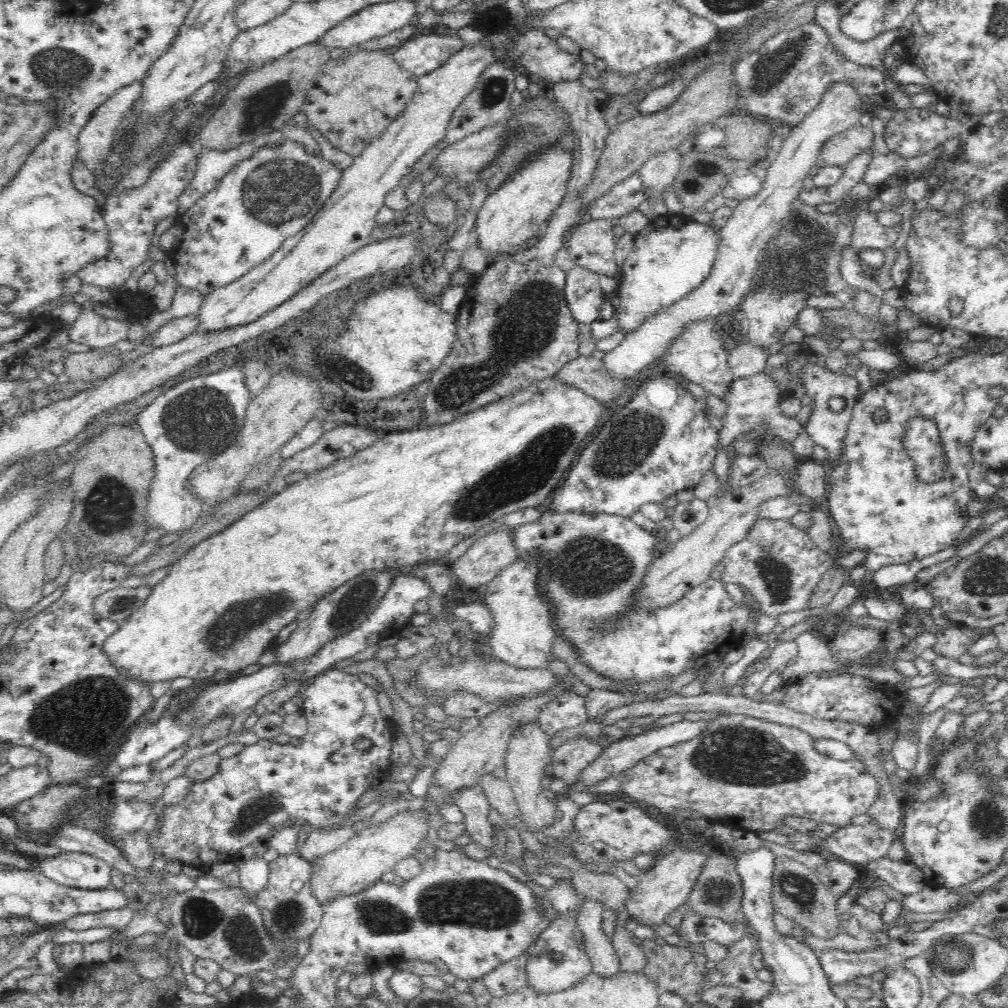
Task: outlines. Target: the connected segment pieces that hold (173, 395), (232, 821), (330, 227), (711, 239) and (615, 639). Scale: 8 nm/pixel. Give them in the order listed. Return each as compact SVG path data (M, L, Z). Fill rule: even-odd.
M232 366L222 372L209 373L206 376L188 376L179 385L158 395L150 405L134 418L144 433L146 442L154 453L154 478L148 494L146 523L148 528L162 528L169 533L186 532L202 514L202 501L198 495L186 488L186 480L198 466L226 450L245 423L245 414L249 406L248 387L244 382L242 366Z
M332 668L318 677L313 678L313 680L303 687L302 691L298 694L303 698L302 711L307 718L307 732L303 737L302 744L300 746L293 746L292 744L277 744L274 740L260 740L257 744L246 745L237 755L233 755L229 758L222 759L220 762L220 768L218 772L210 778L210 780L198 781L192 784L190 792L186 794L186 798L176 804L176 806L170 806L169 804L163 804L159 801L154 806L154 813L160 813L158 819L160 819L160 828L150 832L148 834L148 841L150 841L150 849L152 849L152 854L160 853L166 862L169 860L174 860L180 862L182 865L189 866L200 866L200 864L214 864L215 862L237 861L241 855L240 850L248 844L252 844L260 836L264 836L270 831L272 826L286 824L289 820L302 818L306 820L307 824L314 828L322 828L327 826L338 827L340 822L350 816L354 811L356 811L356 801L364 792L369 790L369 786L373 781L382 781L387 779L390 773L391 767L394 765L393 761L390 759L393 736L392 730L388 727L388 718L380 711L380 706L378 705L378 695L376 691L370 686L366 686L359 676L354 676L354 674L346 674L344 670L337 670ZM359 739L368 739L372 743L372 748L370 750L359 750L357 744Z
M464 45L448 58L446 64L417 78L418 92L410 98L406 110L390 124L381 138L375 139L362 154L354 157L352 165L343 170L340 186L309 224L287 238L271 258L203 298L197 312L199 323L195 332L216 332L256 322L266 312L296 296L318 276L334 269L344 258L372 242L372 232L378 226L376 215L384 206L387 194L403 183L428 150L444 140L454 110L474 90L486 66L498 62L499 55L494 47L485 49L483 45L474 45L468 48Z
M659 222L648 224L635 235L634 247L620 269L621 279L615 292L620 303L617 308L619 331L632 332L642 323L658 314L664 307L672 306L678 300L686 298L694 288L698 288L711 273L719 251L719 238L711 226L689 222L679 228Z
M547 511L536 521L520 524L513 528L513 541L520 554L537 555L540 557L540 565L543 568L541 590L546 601L551 606L552 622L558 634L574 645L576 648L574 656L580 658L581 662L593 672L604 677L622 681L622 683L625 681L628 681L628 683L646 683L660 681L667 677L668 679L671 677L675 678L687 670L696 670L698 676L701 676L704 682L706 682L708 678L705 675L713 662L722 661L731 650L738 649L747 641L745 633L751 624L753 605L744 600L742 606L737 606L725 589L725 583L722 580L714 580L711 577L707 578L702 584L695 586L690 593L684 595L679 602L658 611L648 612L644 607L638 607L638 596L636 596L636 592L640 590L639 586L642 584L643 576L646 574L648 565L656 559L656 556L654 556L654 546L658 544L658 538L652 532L642 530L630 517L606 513L552 513Z

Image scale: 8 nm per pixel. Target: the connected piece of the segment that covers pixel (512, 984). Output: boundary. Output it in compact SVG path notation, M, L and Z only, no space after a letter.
M529 952L519 954L516 958L498 965L485 974L480 981L487 986L493 997L500 998L528 986L526 961Z

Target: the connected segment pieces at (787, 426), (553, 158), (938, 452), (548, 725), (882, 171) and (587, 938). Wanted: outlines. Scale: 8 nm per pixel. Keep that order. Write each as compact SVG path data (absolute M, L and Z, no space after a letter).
M760 372L748 378L734 379L729 386L728 394L721 400L726 403L726 412L721 417L722 429L718 431L718 454L714 458L713 469L722 484L726 485L729 477L729 459L726 452L726 447L742 432L753 432L759 429L759 426L767 428L768 437L777 440L778 442L789 445L800 432L802 432L800 422L790 420L784 415L781 408L783 393L773 381L769 374Z
M559 143L552 144L542 150L542 154L534 154L524 168L518 169L516 175L490 193L476 214L475 232L483 251L488 256L503 258L503 255L507 257L528 248L528 240L533 241L538 236L546 219L565 200L572 168L573 154Z
M923 416L912 418L904 428L904 445L914 461L918 480L926 483L942 480L948 459L944 456L940 429L933 420Z
M572 688L564 692L564 694L556 696L538 714L539 725L550 738L556 732L575 727L584 721L588 721L588 719L585 698L578 695Z
M874 151L872 161L862 176L862 181L873 188L881 187L888 178L904 170L907 160L891 151L883 154Z
M584 899L577 912L577 928L583 934L585 951L591 958L593 971L600 976L614 976L620 969L619 956L611 938L602 929L604 903Z

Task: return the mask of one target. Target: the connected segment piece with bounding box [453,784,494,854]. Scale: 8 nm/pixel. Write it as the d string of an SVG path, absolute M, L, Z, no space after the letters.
M476 784L473 787L466 787L457 790L453 794L453 802L459 806L464 813L465 830L473 835L473 839L480 844L481 848L493 852L493 843L490 836L493 834L493 808L484 789Z

